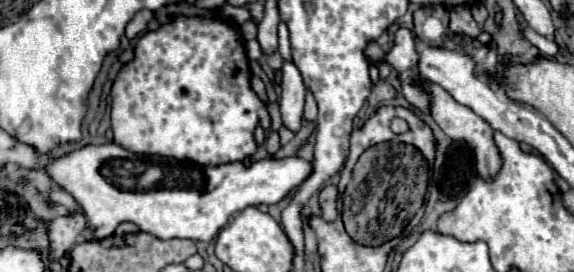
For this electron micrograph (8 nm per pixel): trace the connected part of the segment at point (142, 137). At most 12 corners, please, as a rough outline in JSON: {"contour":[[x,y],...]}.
{"contour":[[178,17],[112,87],[114,143],[222,165],[270,127],[242,37]]}

